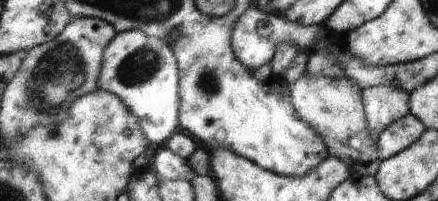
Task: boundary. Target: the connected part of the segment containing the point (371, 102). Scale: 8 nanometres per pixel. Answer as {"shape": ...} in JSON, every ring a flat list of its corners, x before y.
{"shape":[[395,86,368,87,362,90,366,130,378,140,387,126,410,114,410,94]]}

